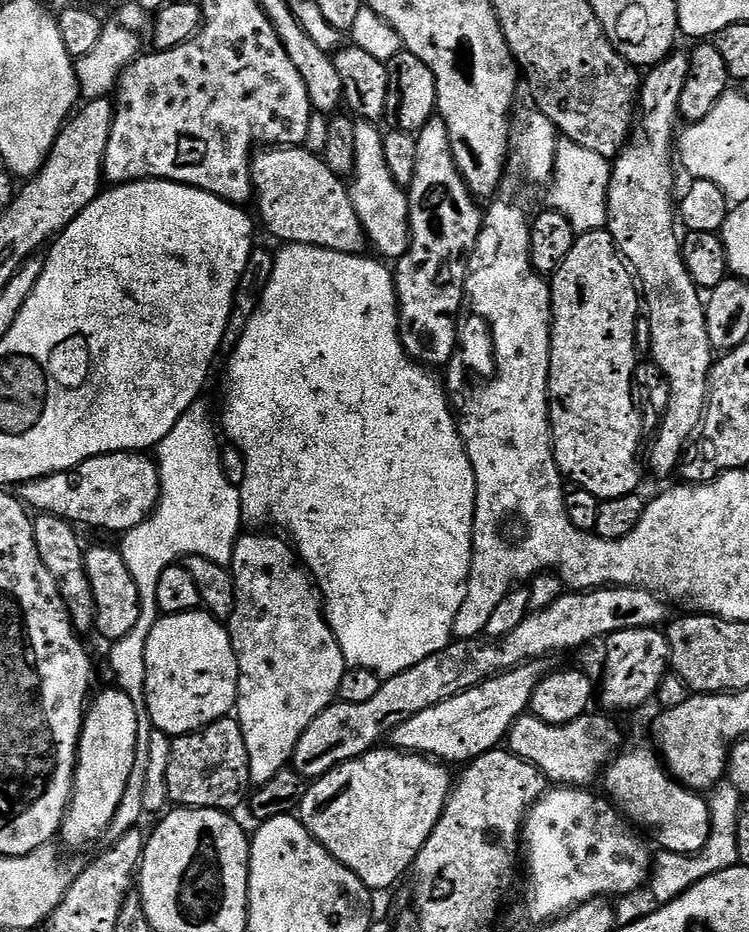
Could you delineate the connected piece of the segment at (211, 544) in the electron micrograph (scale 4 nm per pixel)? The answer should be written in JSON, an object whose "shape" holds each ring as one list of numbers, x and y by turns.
{"shape":[[197,402,190,406,182,418,178,418,178,426,162,438,162,442,154,449,154,459,156,469,160,471,160,500,156,504,156,509,152,515,143,520,134,530,123,533,122,542,118,547,126,562,128,571,133,577,135,585,138,586,140,610,137,625,126,634,125,638,115,641,109,648,110,668,117,682,117,689,126,693,127,697,134,703,135,713,138,716,138,742,136,743,136,753,134,754,134,770,130,770,130,782,126,788,126,794,122,796,120,808,116,811,116,816,112,819,111,826,106,833,107,839,114,842,122,838,130,829,137,827,140,819,146,816,143,807,143,792,146,790,146,773,148,760,150,758,150,734,153,732,152,719,149,716,148,703,145,698,145,650,146,642,149,640,150,632,160,617,157,606,158,580,162,572,170,565,178,561,187,559,189,556,201,556,207,561,215,564,231,565,234,546,242,535,242,517,240,514,240,490,237,485,232,484,223,472,223,462,221,460,222,444,216,441,218,428,212,425,212,420,208,417,208,408,204,402]]}

